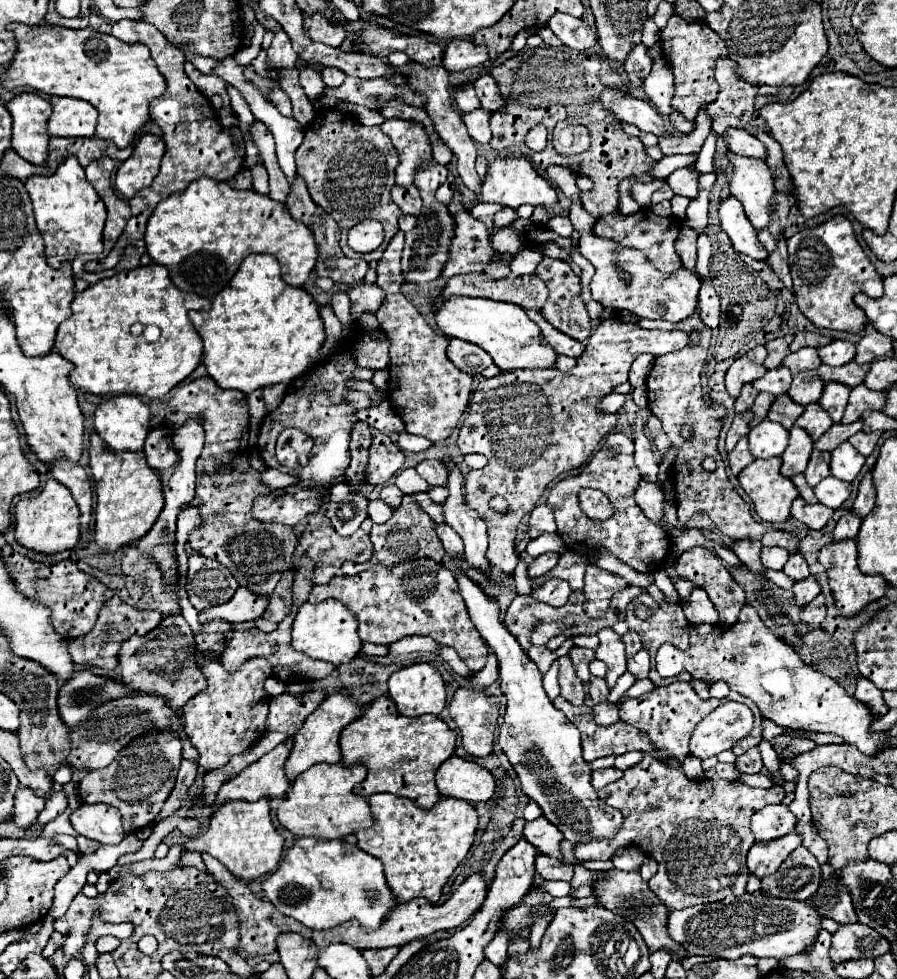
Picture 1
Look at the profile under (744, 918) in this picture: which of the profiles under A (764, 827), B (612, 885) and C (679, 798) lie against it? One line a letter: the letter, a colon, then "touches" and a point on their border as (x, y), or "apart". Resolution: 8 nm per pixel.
A: apart
B: touches (672, 937)
C: touches (708, 902)

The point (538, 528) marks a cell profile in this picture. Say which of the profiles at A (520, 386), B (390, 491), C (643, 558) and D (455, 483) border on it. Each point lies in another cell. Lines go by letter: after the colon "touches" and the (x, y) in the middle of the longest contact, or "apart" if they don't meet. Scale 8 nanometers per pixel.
A: touches (530, 511)
B: apart
C: touches (553, 515)
D: apart

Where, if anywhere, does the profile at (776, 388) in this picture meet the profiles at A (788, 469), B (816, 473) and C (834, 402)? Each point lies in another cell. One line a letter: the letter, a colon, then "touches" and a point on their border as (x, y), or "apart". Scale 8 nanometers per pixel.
A: apart
B: apart
C: apart

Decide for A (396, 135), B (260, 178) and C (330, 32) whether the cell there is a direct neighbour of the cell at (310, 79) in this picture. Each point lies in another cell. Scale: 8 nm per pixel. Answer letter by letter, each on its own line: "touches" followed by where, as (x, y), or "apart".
A: apart
B: apart
C: apart

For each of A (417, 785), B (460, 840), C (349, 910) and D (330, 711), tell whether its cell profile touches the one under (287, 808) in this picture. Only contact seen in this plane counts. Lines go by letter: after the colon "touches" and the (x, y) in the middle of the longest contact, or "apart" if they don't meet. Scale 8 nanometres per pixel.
A: touches (363, 780)
B: touches (370, 814)
C: touches (319, 838)
D: touches (314, 765)

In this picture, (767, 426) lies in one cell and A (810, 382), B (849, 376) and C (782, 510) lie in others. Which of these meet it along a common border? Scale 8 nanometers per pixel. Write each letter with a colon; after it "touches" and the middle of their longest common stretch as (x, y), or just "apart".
A: apart
B: apart
C: touches (768, 458)

